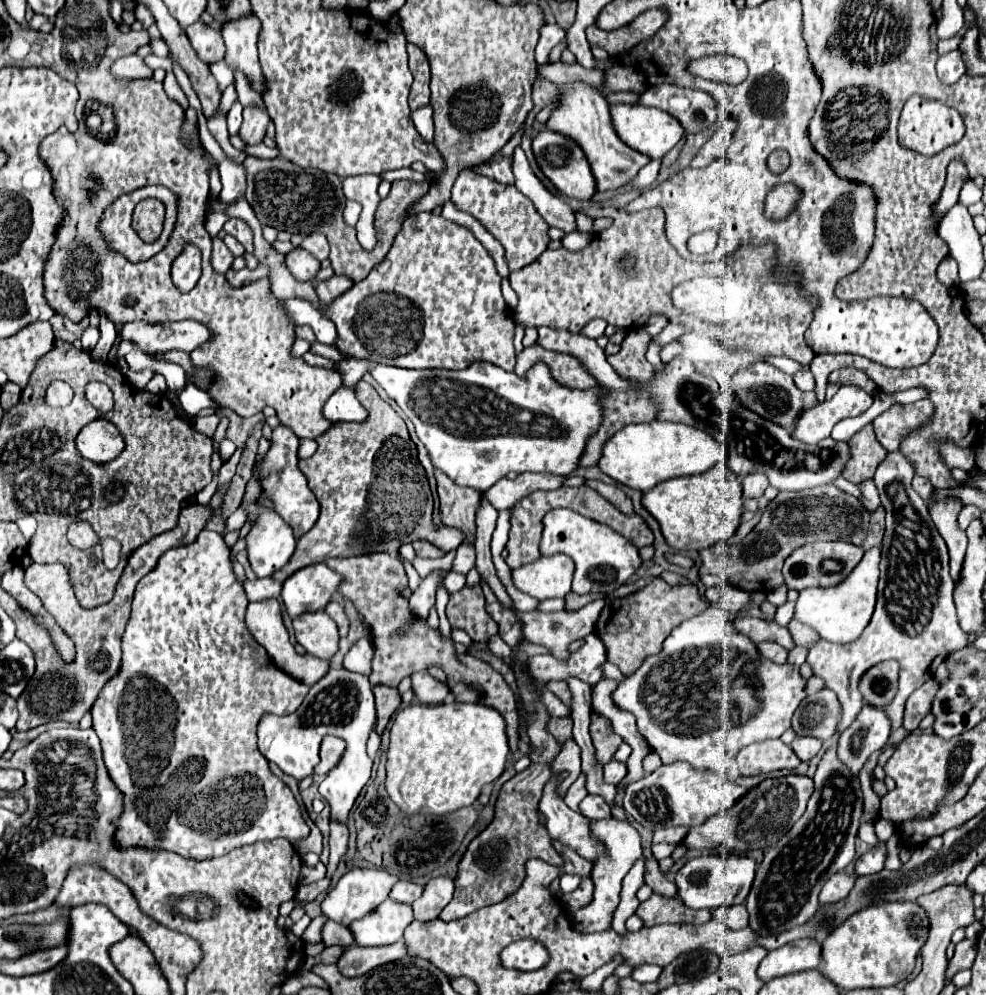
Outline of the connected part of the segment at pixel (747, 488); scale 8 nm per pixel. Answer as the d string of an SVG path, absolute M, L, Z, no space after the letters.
M750 473L742 479L744 485L744 497L762 497L764 489L768 487L768 477L764 473Z

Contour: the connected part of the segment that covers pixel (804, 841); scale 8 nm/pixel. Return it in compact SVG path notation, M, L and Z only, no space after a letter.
M836 743L822 755L818 769L814 773L814 787L816 789L808 801L806 813L794 823L794 827L782 837L782 841L778 841L764 855L764 861L758 865L754 885L744 903L750 915L750 929L758 935L776 935L780 931L810 921L820 909L818 893L822 885L828 881L830 875L842 871L850 861L854 861L854 839L862 817L862 791L858 777L838 759Z

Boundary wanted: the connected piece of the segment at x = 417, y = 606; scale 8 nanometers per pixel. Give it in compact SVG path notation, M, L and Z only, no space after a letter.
M440 569L432 571L430 575L426 575L420 583L420 587L412 593L412 597L408 599L410 603L410 613L414 613L414 619L426 619L428 611L434 607L434 595L436 595L436 587L440 583Z

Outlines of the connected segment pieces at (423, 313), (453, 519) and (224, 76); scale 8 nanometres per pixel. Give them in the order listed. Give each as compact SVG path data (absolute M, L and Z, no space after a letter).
M217 197L212 200L211 208L213 212L222 211L229 219L244 219L250 225L254 235L254 255L260 263L272 269L270 283L274 295L278 299L298 297L310 301L326 319L330 319L336 325L338 331L336 349L342 355L368 359L372 363L382 363L382 365L406 367L406 369L466 369L478 361L488 361L496 367L502 367L504 371L514 369L516 363L514 345L512 345L514 329L516 329L514 311L512 309L508 311L508 305L502 297L500 291L502 277L496 271L494 259L488 255L484 245L472 235L470 229L456 225L444 219L442 215L434 215L434 213L416 213L408 217L400 233L396 235L392 249L388 251L384 261L376 265L364 281L352 285L330 305L320 305L314 285L310 281L302 283L294 279L284 265L284 255L276 253L272 245L262 239L260 221L245 198L227 205Z
M434 467L436 475L436 487L438 487L438 499L440 499L440 517L446 525L450 523L468 523L458 525L466 531L468 539L474 539L474 519L476 507L480 503L480 491L456 485L446 473Z
M220 59L220 61L216 61L216 63L210 63L210 71L212 71L212 75L216 77L216 81L218 81L218 85L220 85L222 89L226 89L226 87L234 81L234 75L232 75L232 71L228 69L226 59Z

